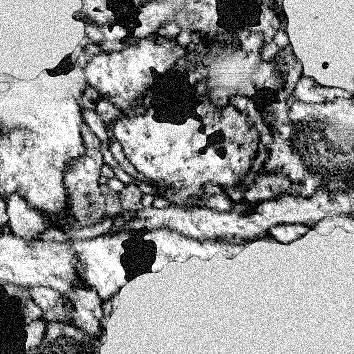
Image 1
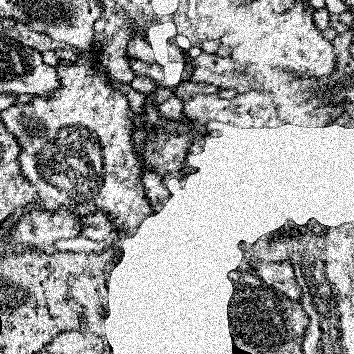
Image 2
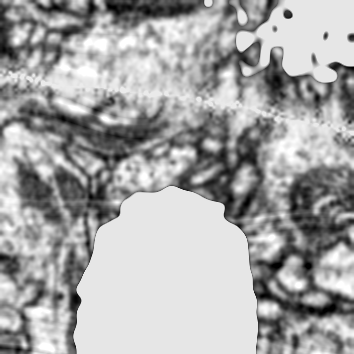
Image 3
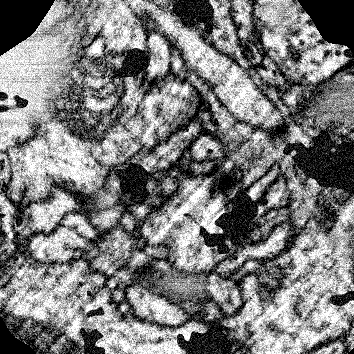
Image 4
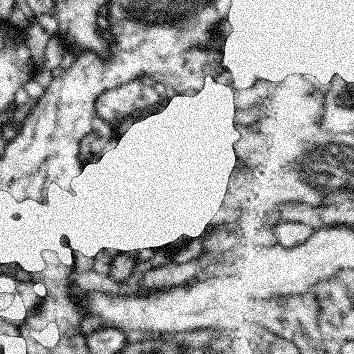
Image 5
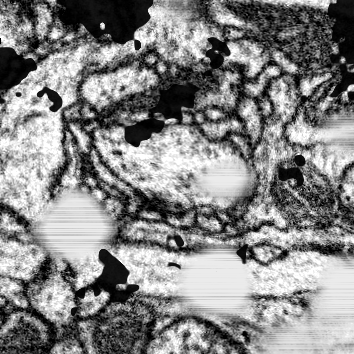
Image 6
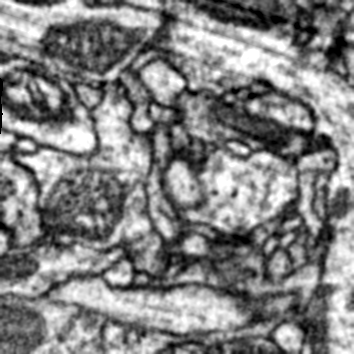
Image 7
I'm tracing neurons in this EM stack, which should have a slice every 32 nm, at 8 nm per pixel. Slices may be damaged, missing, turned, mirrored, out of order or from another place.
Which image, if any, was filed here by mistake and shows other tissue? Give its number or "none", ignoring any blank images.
none

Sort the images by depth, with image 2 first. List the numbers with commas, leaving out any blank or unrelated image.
2, 3, 4, 7, 5, 6, 1

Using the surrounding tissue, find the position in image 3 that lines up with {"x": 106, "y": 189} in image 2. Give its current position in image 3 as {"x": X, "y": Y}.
{"x": 283, "y": 229}

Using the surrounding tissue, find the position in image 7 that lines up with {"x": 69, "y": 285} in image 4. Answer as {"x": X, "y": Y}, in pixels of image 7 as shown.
{"x": 201, "y": 63}

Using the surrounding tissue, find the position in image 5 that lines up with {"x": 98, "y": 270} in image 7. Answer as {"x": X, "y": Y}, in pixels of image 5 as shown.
{"x": 320, "y": 227}

